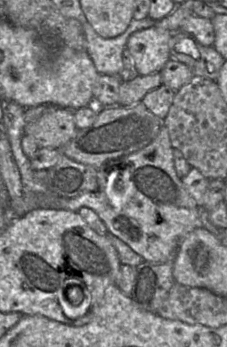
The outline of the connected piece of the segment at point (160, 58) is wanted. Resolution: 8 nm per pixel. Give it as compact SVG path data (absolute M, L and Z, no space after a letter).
M154 25L147 29L138 30L129 36L126 49L132 57L135 74L150 75L163 69L170 59L170 39L172 33Z

